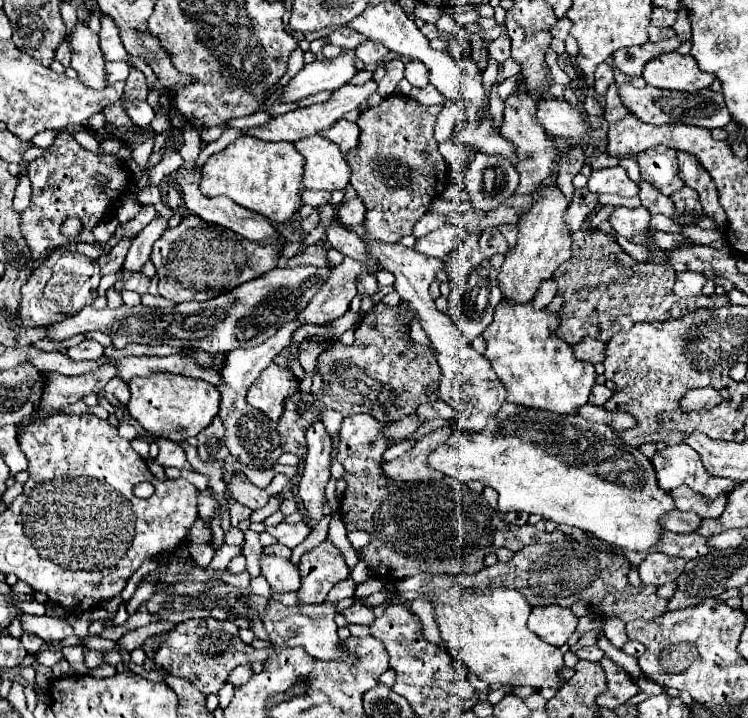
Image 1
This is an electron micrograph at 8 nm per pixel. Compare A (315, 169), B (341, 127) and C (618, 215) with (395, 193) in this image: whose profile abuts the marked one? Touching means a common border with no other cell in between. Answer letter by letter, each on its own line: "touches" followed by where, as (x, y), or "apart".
A: touches (348, 166)
B: touches (358, 138)
C: apart

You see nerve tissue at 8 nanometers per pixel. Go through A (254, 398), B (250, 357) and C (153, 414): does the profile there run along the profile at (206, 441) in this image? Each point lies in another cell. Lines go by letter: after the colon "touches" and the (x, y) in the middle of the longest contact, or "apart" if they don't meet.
A: apart
B: touches (224, 433)
C: touches (207, 426)

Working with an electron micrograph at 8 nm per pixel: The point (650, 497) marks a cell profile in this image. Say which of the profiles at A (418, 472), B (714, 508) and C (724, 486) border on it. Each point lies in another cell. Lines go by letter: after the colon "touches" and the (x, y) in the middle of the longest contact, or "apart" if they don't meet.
A: touches (432, 451)
B: touches (672, 500)
C: touches (657, 478)

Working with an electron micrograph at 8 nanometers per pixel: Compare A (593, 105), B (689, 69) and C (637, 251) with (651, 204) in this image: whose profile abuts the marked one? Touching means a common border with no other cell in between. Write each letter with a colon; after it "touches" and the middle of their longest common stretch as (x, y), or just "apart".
A: apart
B: apart
C: apart

